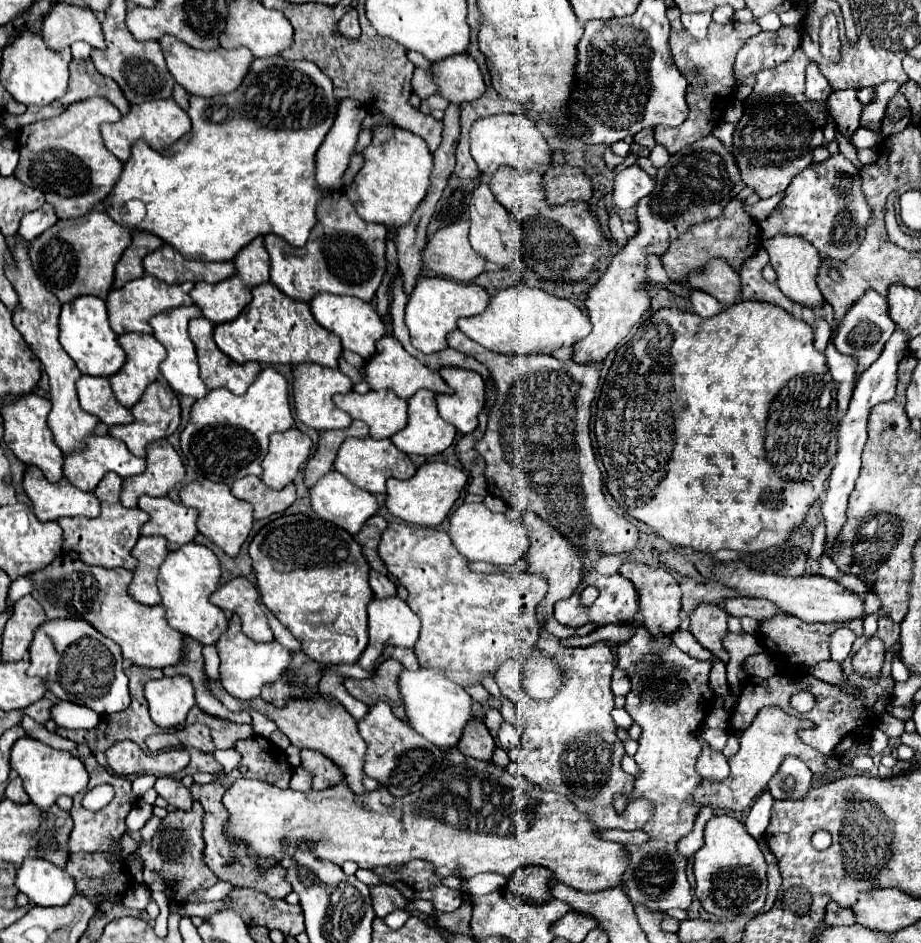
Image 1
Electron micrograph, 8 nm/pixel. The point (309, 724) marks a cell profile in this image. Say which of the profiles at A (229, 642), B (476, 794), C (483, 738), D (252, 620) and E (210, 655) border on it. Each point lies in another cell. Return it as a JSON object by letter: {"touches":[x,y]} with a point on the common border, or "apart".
{"A":{"touches":[234,695]},"B":{"touches":[351,788]},"C":"apart","D":"apart","E":{"touches":[212,678]}}

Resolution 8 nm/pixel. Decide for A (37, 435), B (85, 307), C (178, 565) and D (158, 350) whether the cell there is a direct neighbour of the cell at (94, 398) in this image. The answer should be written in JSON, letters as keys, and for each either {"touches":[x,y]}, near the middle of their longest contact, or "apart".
{"A":"apart","B":{"touches":[95,375]},"C":"apart","D":{"touches":[114,395]}}

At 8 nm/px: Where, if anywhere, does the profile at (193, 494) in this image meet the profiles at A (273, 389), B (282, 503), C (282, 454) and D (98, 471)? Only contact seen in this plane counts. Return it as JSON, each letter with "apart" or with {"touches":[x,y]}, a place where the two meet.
{"A":{"touches":[215,481]},"B":{"touches":[243,500]},"C":"apart","D":"apart"}

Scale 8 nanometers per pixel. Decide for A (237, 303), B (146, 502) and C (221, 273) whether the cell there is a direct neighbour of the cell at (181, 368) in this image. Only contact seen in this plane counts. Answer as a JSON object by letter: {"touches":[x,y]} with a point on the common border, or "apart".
{"A":{"touches":[198,308]},"B":"apart","C":"apart"}

